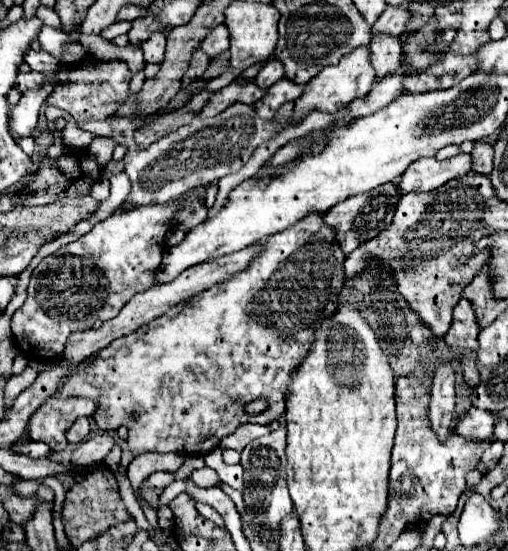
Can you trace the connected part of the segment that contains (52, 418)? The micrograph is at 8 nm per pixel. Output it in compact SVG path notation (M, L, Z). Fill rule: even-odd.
M49 398L41 404L29 420L27 436L35 442L49 444L51 450L67 448L67 430L79 416L91 416L95 412L95 402L85 398Z

